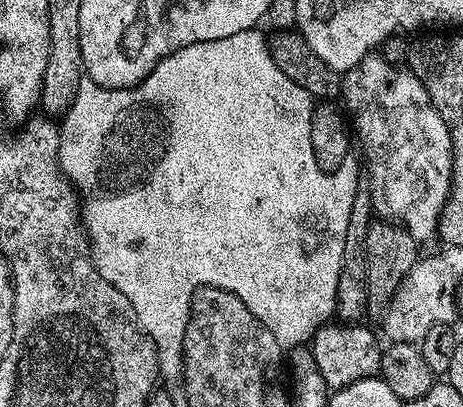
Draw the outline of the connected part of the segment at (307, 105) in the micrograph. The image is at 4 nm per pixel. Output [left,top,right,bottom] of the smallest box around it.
[59,29,359,369]

